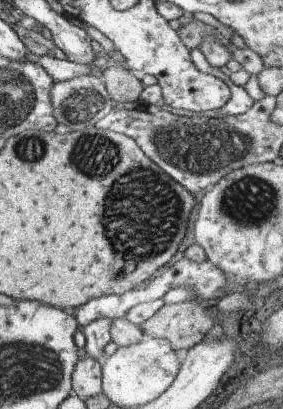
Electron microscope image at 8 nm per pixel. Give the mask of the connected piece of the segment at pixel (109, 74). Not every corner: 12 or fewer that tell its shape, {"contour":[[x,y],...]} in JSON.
{"contour":[[118,62],[103,70],[114,102],[140,102],[143,86]]}

